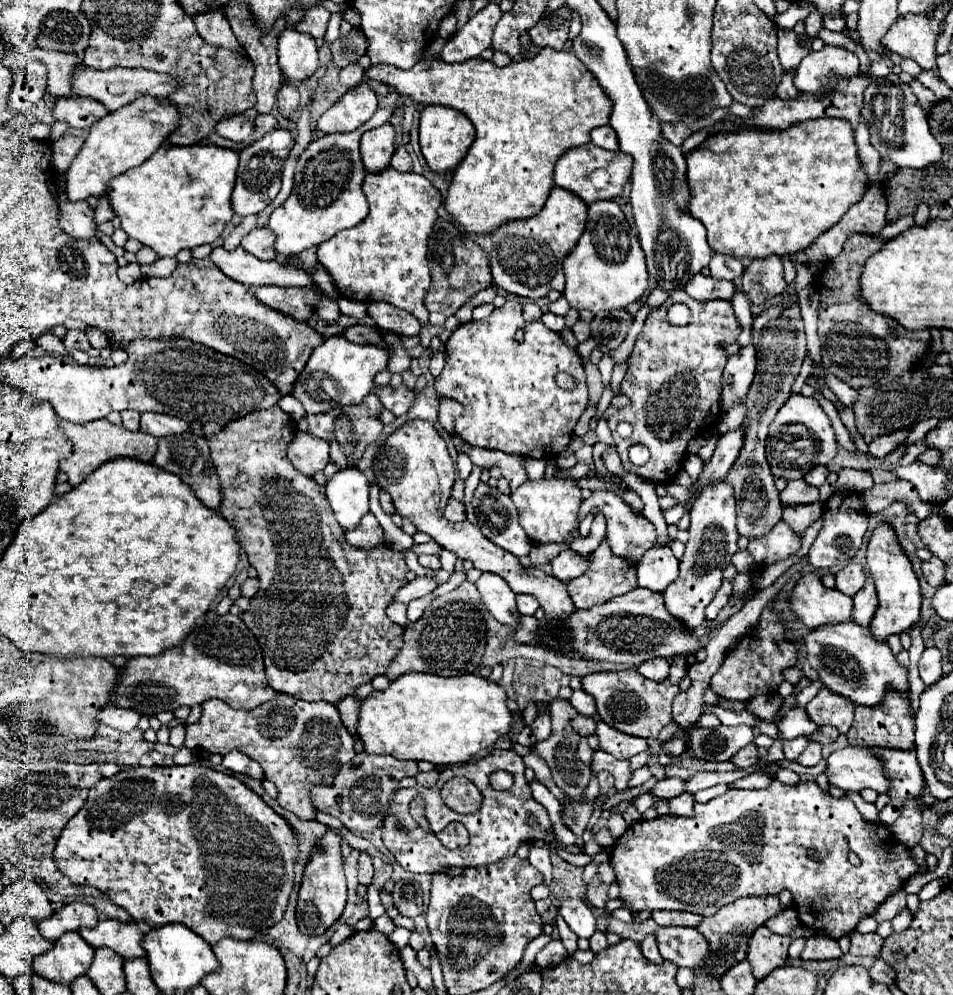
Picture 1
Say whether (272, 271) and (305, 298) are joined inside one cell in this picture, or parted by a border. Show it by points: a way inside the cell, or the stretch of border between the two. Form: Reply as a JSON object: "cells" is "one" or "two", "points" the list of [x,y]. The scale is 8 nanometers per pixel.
{"cells":"two","points":[[252,289],[258,289],[259,286],[278,286],[283,288],[304,288],[315,286]]}

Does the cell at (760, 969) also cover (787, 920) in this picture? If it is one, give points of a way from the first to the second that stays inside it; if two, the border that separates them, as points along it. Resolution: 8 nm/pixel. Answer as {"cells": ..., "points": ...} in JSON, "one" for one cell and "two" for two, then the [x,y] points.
{"cells":"two","points":[[765,925],[767,926],[767,928],[769,928],[769,930],[771,930],[771,932],[780,935],[789,935],[798,925],[802,925]]}

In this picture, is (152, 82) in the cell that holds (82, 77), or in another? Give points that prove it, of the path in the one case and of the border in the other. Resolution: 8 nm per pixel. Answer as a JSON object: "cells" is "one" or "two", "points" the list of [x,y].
{"cells":"one","points":[[139,80]]}

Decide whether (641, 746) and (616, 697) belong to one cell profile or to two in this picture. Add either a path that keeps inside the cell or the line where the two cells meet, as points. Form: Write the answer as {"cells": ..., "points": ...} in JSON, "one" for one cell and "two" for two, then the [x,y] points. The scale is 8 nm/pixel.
{"cells":"two","points":[[602,721],[607,726],[615,728],[615,730],[619,730],[623,734],[647,739]]}

